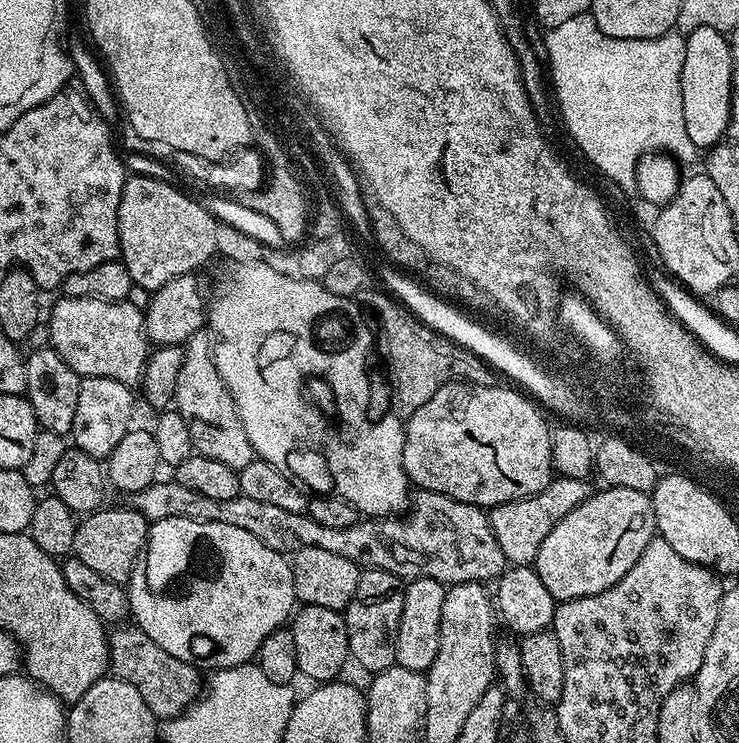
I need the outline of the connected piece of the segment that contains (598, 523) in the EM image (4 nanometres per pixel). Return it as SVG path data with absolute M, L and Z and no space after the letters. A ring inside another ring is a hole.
M605 487L603 491L593 491L586 502L574 506L574 510L570 510L570 514L566 514L566 518L562 518L562 522L558 522L550 534L546 534L542 546L538 546L534 565L536 573L538 578L542 578L542 586L546 586L546 590L550 590L558 602L610 590L610 586L621 580L626 570L630 570L630 566L642 558L642 550L646 550L646 546L657 535L654 506L649 493L610 487Z

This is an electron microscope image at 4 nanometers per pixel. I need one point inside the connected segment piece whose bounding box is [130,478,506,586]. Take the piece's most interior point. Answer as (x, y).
(438, 537)

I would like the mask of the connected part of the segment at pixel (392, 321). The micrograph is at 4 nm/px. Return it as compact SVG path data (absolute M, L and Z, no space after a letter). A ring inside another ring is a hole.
M385 294L376 300L378 327L378 356L383 367L388 369L392 381L392 394L395 403L400 403L399 411L411 414L418 406L426 406L440 387L453 379L455 372L464 368L456 357L457 349L433 332L412 311L401 306L391 295ZM404 411L404 412L403 412Z

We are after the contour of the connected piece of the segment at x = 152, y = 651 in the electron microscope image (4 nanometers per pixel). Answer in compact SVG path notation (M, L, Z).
M128 626L117 627L108 638L111 675L122 682L130 682L130 686L142 694L157 721L167 722L180 716L201 695L201 669L174 658L174 654L166 654L166 650L162 650L162 646L158 646L158 642L154 642L154 638L147 636L139 626L124 627Z

